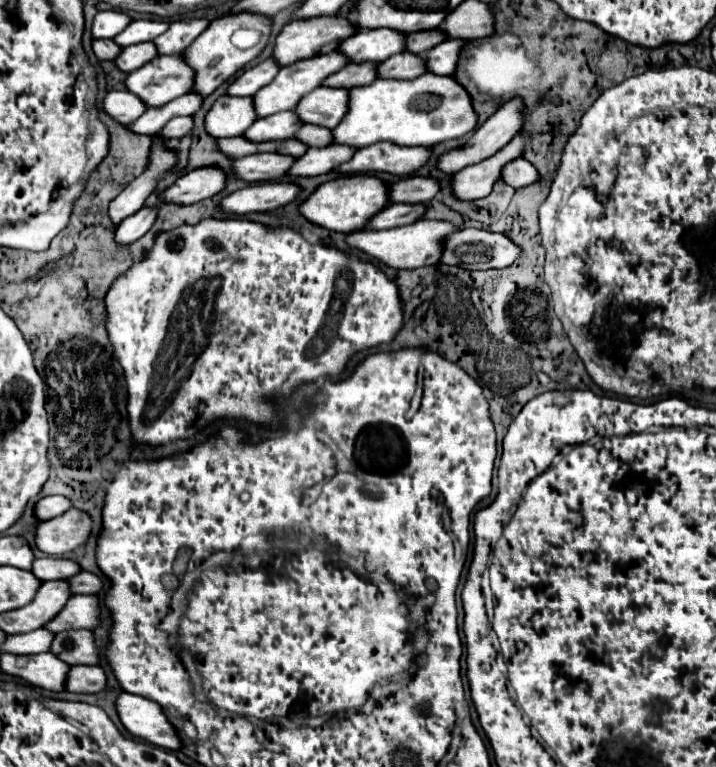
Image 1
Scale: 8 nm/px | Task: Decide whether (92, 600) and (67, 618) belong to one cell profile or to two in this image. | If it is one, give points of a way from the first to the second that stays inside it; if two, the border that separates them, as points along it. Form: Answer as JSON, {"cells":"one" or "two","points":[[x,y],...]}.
{"cells":"one","points":[[76,608]]}

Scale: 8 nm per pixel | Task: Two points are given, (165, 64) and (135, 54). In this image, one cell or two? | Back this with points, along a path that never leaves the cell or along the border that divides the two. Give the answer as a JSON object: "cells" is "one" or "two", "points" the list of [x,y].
{"cells":"two","points":[[129,74],[132,73],[132,71],[137,71],[138,69],[141,69],[144,65],[147,65],[150,61],[153,61],[159,55]]}

